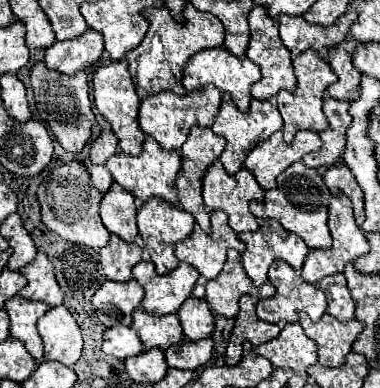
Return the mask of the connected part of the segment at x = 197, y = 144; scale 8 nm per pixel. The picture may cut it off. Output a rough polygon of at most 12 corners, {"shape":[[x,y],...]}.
{"shape":[[193,127],[181,147],[175,189],[179,205],[211,231],[201,179],[225,139],[211,127]]}

